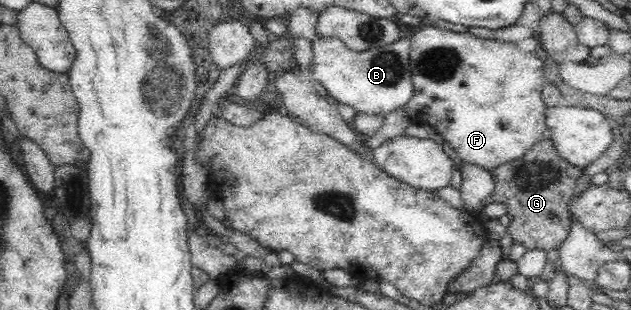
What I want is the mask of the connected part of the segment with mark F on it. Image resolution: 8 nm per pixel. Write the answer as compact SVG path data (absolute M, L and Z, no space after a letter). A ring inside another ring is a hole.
M425 27L410 38L410 69L415 93L404 106L412 123L429 125L448 141L461 161L491 171L519 159L544 139L546 117L541 93L547 76L544 63L535 53L524 52L509 41L479 38L469 33L454 33Z

